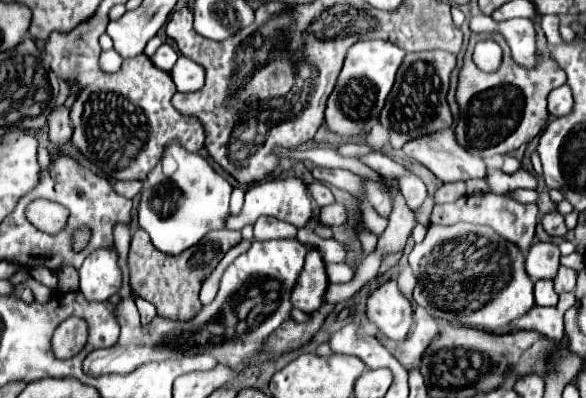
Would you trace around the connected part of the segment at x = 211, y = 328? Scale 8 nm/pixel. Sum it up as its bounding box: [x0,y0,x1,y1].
[84,224,306,376]

